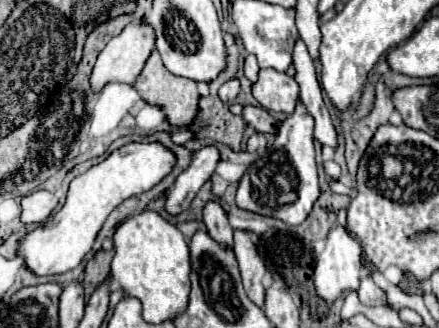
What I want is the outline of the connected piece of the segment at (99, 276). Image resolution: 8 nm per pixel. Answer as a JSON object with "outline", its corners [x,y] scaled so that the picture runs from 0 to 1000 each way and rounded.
{"outline":[[[228,762],[228,768],[219,768],[219,780],[210,793],[200,793],[196,823],[191,823],[191,848],[187,848],[196,915],[219,884],[219,872],[228,872],[237,854],[246,854],[255,780],[260,780],[260,762],[246,762],[246,768]]]}

